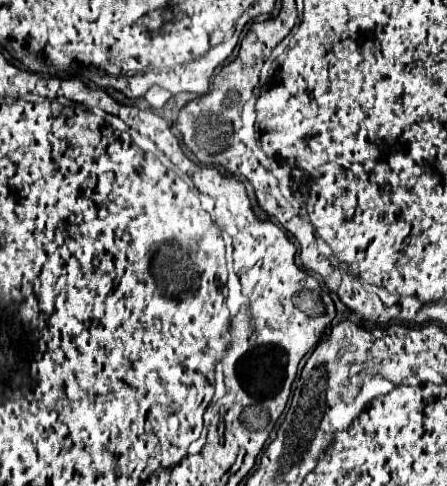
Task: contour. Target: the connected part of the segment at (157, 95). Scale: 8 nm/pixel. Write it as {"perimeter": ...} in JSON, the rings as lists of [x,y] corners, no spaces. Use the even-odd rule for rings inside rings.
{"perimeter":[[[153,86],[153,88],[147,90],[147,94],[145,94],[143,98],[149,102],[151,108],[161,108],[161,106],[171,98],[171,94],[169,94],[167,90],[159,88],[159,86]]]}

